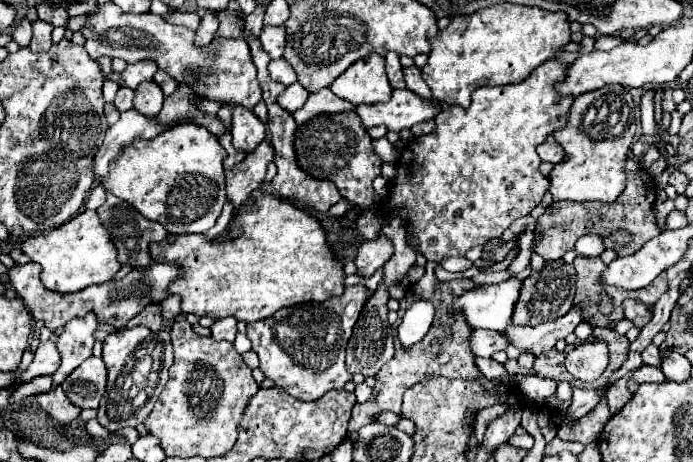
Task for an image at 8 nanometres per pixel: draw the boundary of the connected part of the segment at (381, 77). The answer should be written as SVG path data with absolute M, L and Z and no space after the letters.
M379 54L365 56L363 60L351 64L351 68L329 84L329 90L353 104L387 102L393 92L385 74L385 60Z

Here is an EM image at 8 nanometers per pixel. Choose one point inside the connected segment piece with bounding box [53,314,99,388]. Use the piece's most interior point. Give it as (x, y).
(75, 344)

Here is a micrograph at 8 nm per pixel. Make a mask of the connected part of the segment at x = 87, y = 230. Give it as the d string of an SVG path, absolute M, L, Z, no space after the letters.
M85 210L65 222L63 226L39 234L39 236L29 236L23 242L23 252L37 264L41 264L41 282L53 290L53 292L79 292L91 284L103 284L111 280L121 264L117 260L117 248L111 240L111 234L107 228L101 224L99 216L95 210Z

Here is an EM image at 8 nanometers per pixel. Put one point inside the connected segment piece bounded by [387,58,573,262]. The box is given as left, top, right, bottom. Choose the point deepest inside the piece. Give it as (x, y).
(478, 172)

